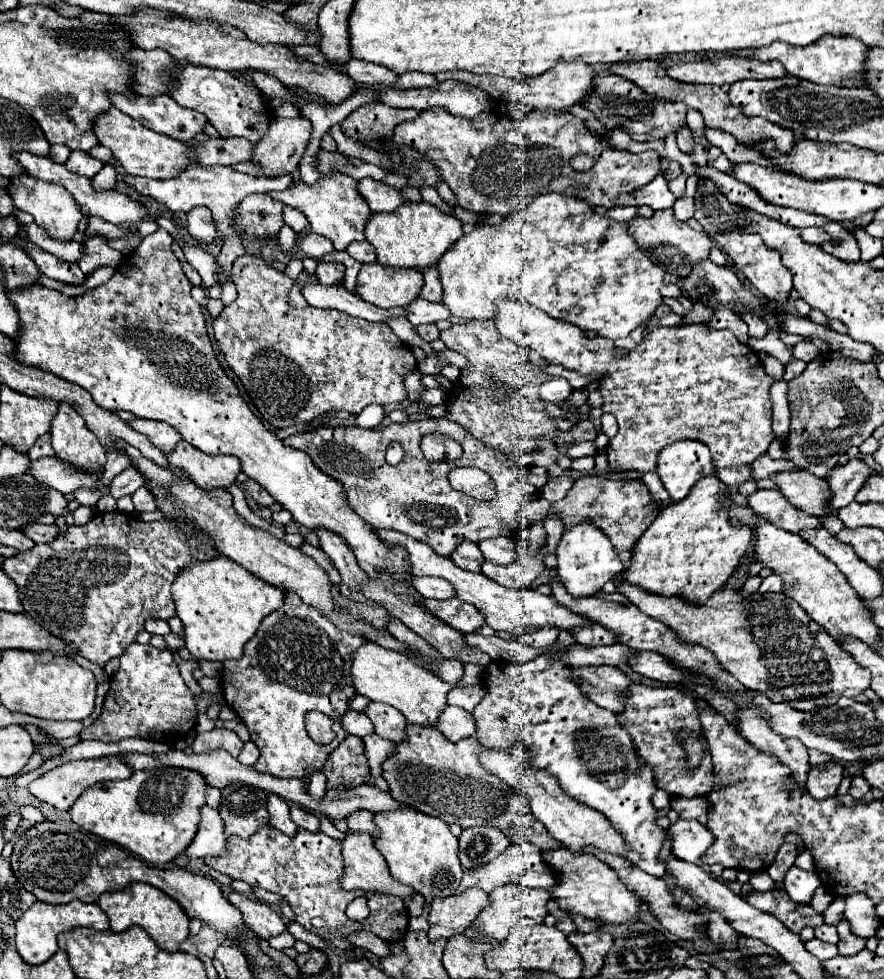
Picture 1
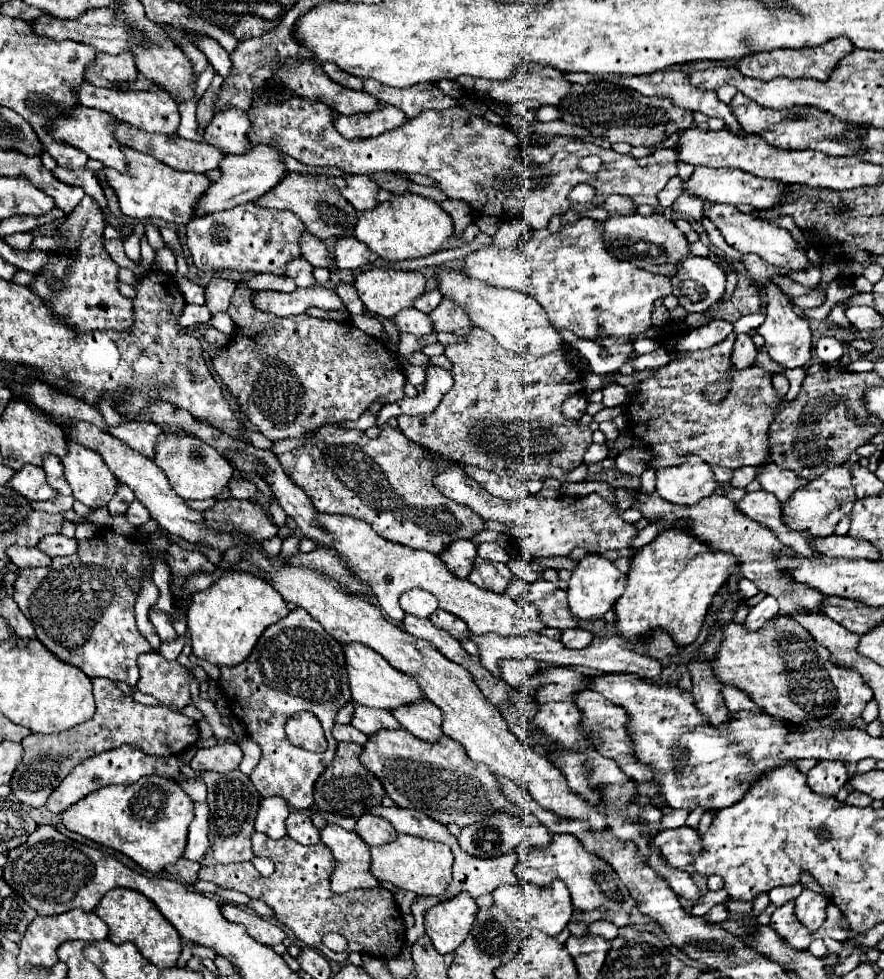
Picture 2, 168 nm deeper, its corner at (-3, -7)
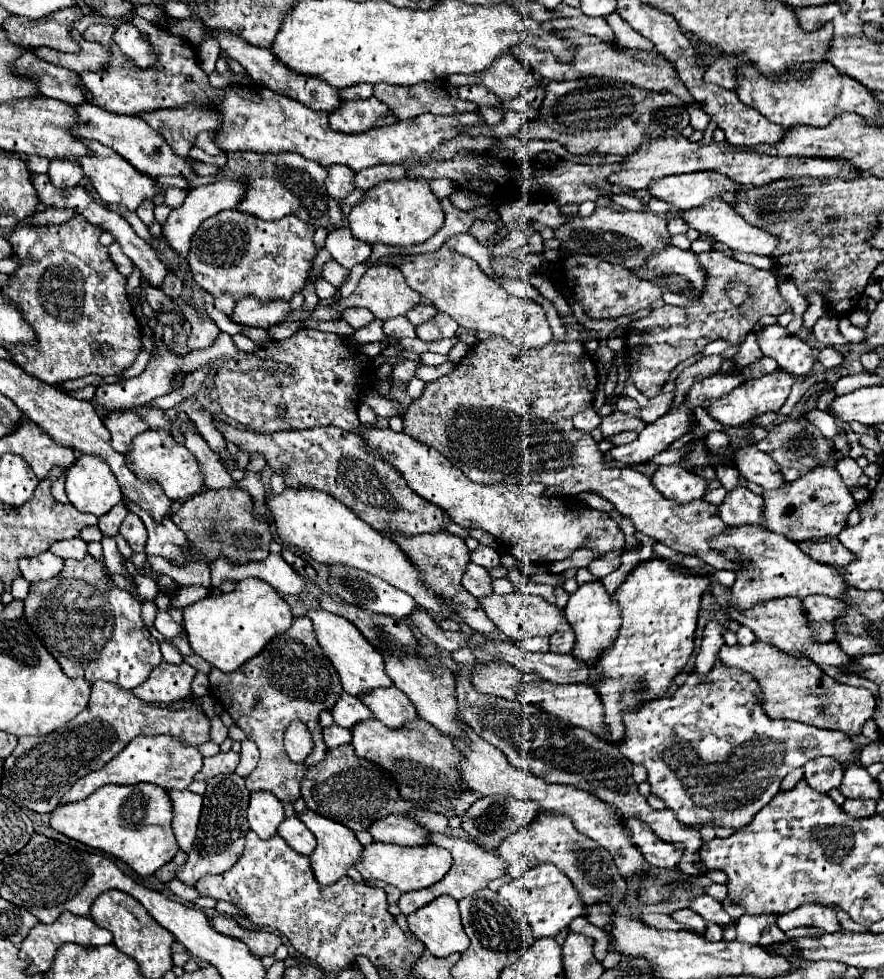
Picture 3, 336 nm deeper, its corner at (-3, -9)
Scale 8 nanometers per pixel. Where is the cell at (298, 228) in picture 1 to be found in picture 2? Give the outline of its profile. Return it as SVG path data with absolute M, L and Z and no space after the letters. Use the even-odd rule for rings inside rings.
M308 232L304 234L304 242L302 242L302 256L314 266L314 268L328 268L332 264L326 244L318 238L312 238Z

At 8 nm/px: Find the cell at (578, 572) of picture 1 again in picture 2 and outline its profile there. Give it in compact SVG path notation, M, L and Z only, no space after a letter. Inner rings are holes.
M588 554L578 562L578 566L572 570L572 578L568 580L570 610L580 620L600 620L616 604L624 588L626 588L626 576L610 560Z

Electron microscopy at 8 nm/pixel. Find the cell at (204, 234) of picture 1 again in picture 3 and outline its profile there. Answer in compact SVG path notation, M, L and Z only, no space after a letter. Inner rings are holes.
M224 210L200 224L192 236L188 264L194 280L200 288L208 290L214 298L220 294L232 294L240 300L246 294L260 296L260 300L290 300L302 290L316 248L312 242L316 228L302 222L296 216L284 216L274 222L260 220L256 216Z

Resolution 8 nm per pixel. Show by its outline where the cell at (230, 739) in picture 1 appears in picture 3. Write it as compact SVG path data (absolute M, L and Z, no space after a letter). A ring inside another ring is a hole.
M218 752L216 756L204 758L204 766L202 770L196 774L198 780L206 780L206 778L214 778L218 774L232 774L238 766L240 756L236 752Z

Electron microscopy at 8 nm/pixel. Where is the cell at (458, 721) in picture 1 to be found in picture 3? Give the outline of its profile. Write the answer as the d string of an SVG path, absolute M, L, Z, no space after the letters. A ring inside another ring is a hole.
M378 688L370 694L360 696L374 716L388 728L402 728L416 720L416 708L398 688Z

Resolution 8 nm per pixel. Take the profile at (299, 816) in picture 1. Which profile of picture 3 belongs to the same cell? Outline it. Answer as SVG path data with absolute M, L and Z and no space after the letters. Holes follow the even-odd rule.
M298 816L284 818L284 822L278 826L278 834L300 854L312 854L316 848L316 838L312 832L308 832L306 824Z

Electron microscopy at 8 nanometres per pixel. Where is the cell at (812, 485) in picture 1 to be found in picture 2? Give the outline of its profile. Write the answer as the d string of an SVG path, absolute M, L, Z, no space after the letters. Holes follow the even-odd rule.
M770 458L760 464L760 470L758 470L758 476L756 478L762 484L762 488L766 492L772 492L780 502L786 502L788 496L796 488L804 486L804 482L806 482L804 478L798 478L792 470L786 470L786 468L776 466Z

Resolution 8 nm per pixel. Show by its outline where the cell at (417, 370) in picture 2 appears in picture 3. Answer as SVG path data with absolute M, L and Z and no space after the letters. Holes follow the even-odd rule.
M450 362L442 364L442 366L426 366L426 364L418 364L418 368L416 368L416 378L424 380L424 382L434 382L436 378L448 374L452 368L454 368L454 364L450 364Z

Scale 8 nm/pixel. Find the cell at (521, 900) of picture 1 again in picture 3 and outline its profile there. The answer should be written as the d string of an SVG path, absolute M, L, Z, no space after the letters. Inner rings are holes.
M540 864L532 870L528 870L522 878L504 884L498 890L498 894L502 898L506 898L512 908L516 908L518 912L522 912L528 918L528 922L532 926L532 934L536 938L542 938L542 936L556 938L560 930L564 930L576 916L580 916L584 912L584 904L576 892L576 888L568 880L568 876L564 876L552 864Z

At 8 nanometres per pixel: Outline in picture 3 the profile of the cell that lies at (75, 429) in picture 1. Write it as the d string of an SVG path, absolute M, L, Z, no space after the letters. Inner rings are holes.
M82 454L66 470L66 494L80 512L102 516L122 500L116 476L100 456Z

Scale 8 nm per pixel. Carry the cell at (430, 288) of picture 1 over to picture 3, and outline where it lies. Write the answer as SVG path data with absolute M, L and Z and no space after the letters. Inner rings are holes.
M418 304L416 308L412 308L412 310L406 314L406 318L408 318L412 324L418 326L418 324L430 320L436 312L438 312L438 310L436 310L432 304Z

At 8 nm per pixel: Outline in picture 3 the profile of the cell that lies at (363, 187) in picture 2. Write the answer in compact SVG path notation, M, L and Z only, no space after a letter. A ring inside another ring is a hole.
M330 166L328 170L328 178L326 178L326 188L328 194L334 200L344 200L354 192L354 174L352 168L346 166Z

